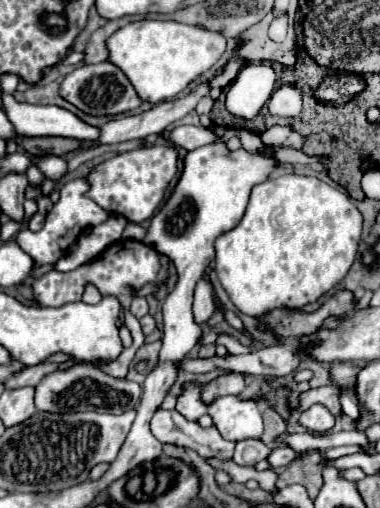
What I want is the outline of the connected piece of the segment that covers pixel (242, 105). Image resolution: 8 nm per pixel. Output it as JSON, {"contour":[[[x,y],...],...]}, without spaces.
{"contour":[[[245,64],[231,82],[225,106],[233,116],[255,118],[275,90],[275,72],[267,64]]]}

